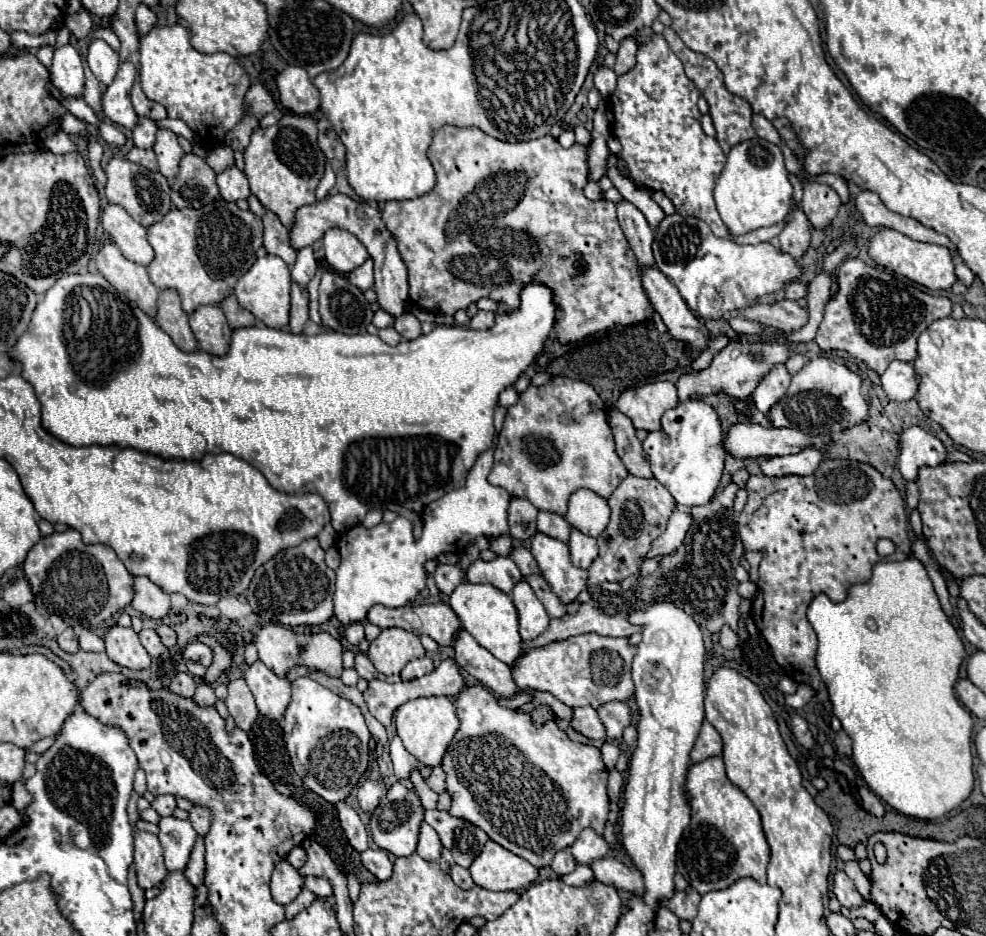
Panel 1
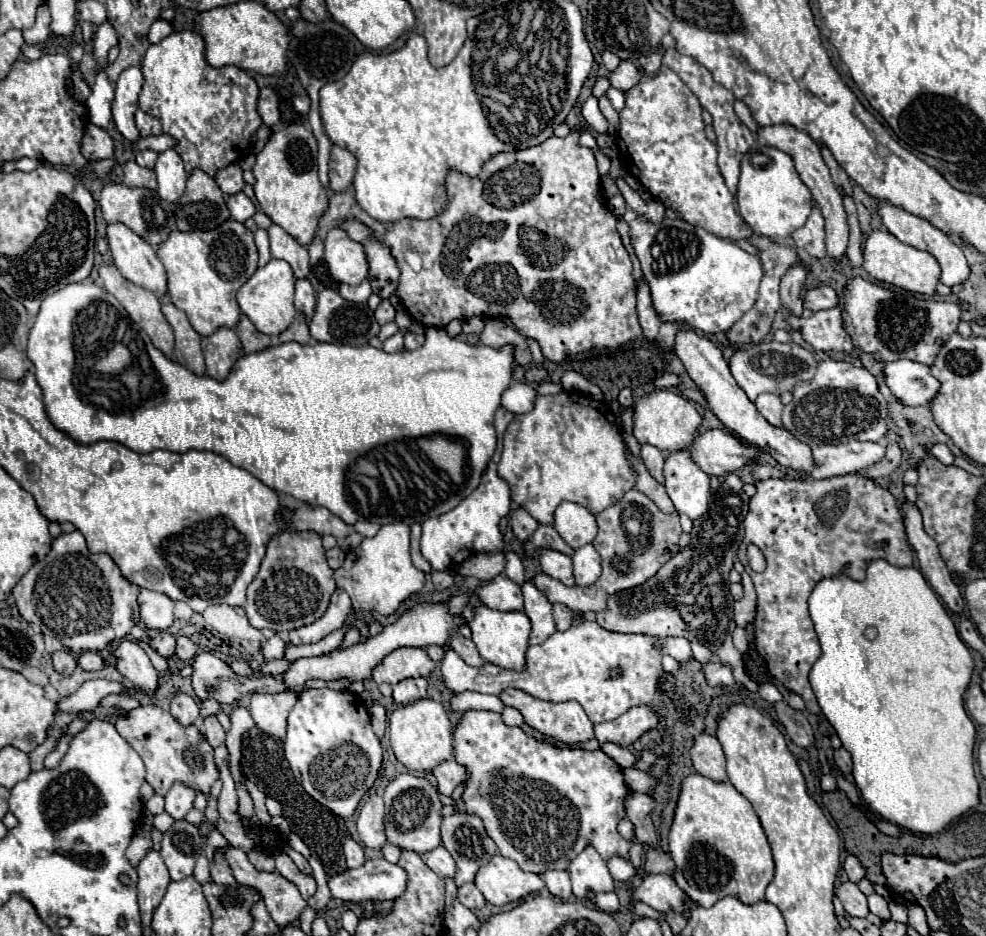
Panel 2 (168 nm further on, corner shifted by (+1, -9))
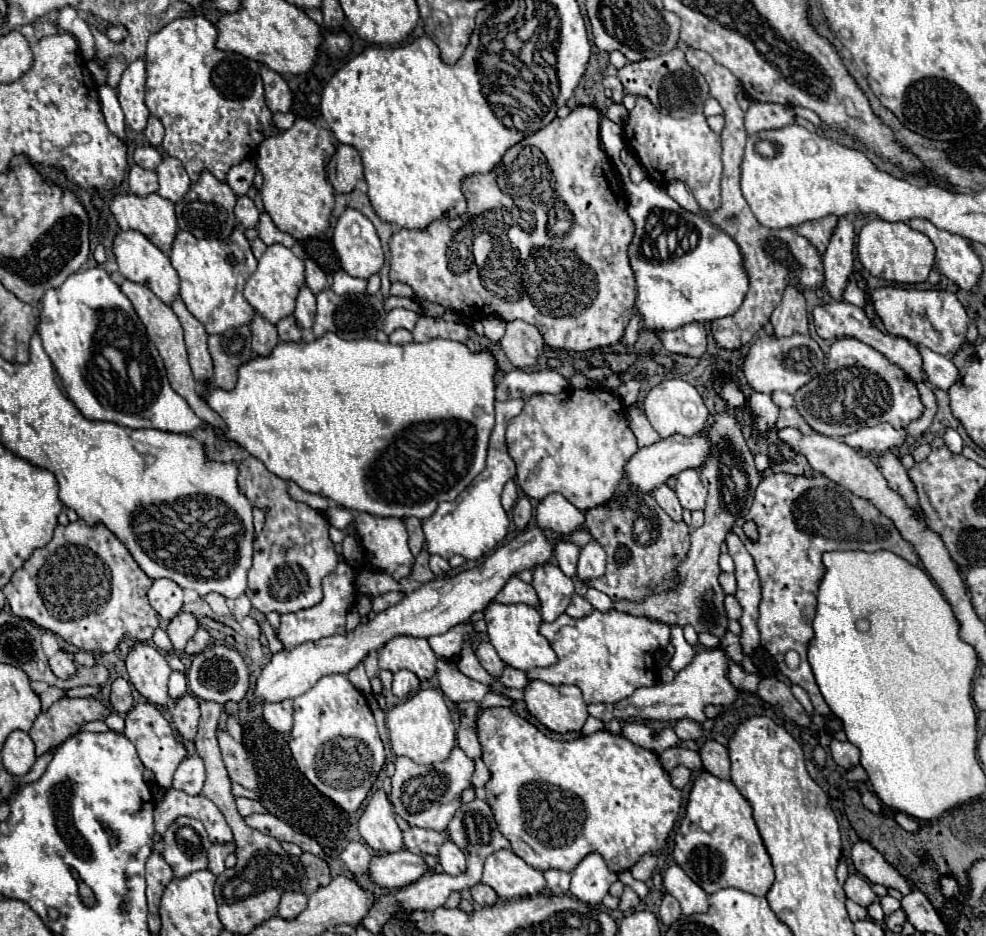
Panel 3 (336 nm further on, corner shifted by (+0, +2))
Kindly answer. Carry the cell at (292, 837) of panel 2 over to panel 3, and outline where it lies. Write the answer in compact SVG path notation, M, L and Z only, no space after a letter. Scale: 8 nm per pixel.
M350 841L348 847L340 853L340 861L354 873L354 875L364 875L370 863L370 849L364 843L358 841Z

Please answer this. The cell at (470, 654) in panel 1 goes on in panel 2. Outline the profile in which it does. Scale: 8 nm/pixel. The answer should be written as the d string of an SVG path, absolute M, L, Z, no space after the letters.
M507 688L501 692L501 700L505 706L513 706L517 708L525 722L539 730L541 734L545 736L551 736L559 742L565 742L565 744L581 744L581 742L587 742L593 738L593 722L587 718L585 710L581 708L579 702L573 702L573 700L567 700L567 702L545 702L545 700L539 700L539 698L533 698L531 694L523 692L523 690L513 690L513 688Z

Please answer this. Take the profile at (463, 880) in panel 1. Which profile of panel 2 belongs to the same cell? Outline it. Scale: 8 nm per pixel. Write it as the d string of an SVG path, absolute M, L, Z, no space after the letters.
M463 884L459 888L459 902L469 910L481 910L485 906L485 898L475 884Z

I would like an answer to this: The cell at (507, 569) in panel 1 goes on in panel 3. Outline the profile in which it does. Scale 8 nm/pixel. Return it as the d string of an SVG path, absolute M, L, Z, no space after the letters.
M516 575L510 577L506 581L506 585L502 587L495 597L495 601L498 603L526 603L526 605L532 605L532 607L538 607L538 597L536 597L536 591L532 585L520 581Z

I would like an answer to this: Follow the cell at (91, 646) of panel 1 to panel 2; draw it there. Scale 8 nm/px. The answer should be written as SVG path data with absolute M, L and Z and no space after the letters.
M83 652L83 654L79 654L79 666L83 670L101 670L105 666L105 662L97 652Z

